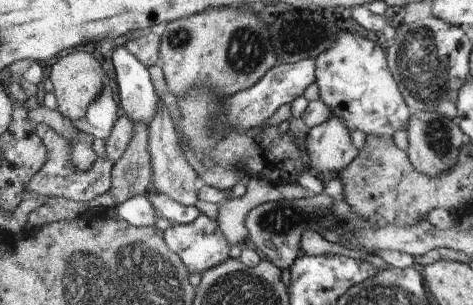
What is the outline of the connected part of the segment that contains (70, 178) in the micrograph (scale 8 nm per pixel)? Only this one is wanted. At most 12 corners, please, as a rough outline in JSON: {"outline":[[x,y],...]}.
{"outline":[[48,124],[35,125],[48,161],[27,197],[88,202],[112,189],[114,162],[77,169],[72,146]]}

